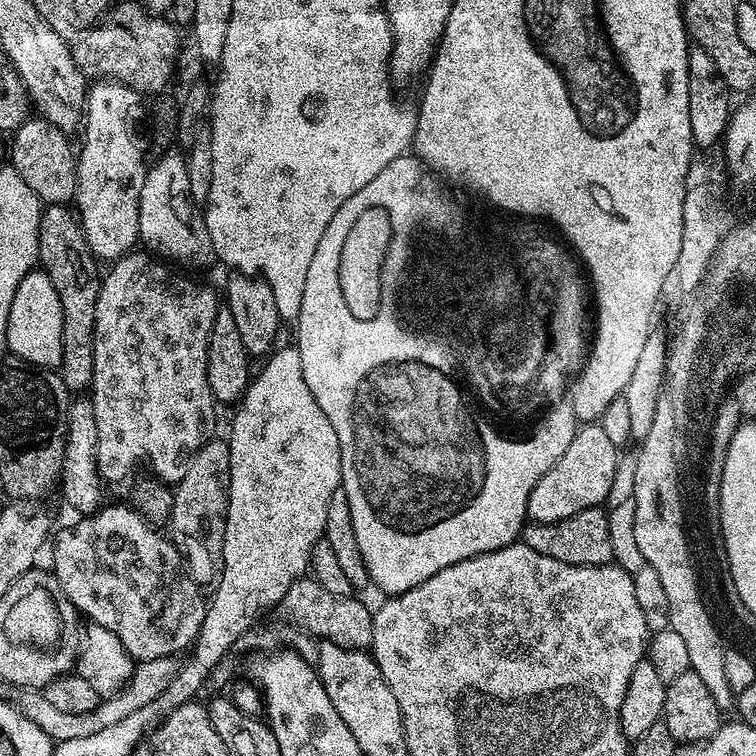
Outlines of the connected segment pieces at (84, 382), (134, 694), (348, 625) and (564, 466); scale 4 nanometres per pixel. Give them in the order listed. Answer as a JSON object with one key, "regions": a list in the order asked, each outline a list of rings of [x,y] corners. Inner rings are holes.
{"regions":[[[[62,204],[43,209],[38,234],[39,267],[48,273],[62,302],[62,362],[59,374],[69,393],[80,394],[91,389],[94,378],[94,310],[98,306],[101,269],[84,237],[77,213]]],[[[171,656],[166,658],[154,658],[153,660],[141,660],[133,667],[132,677],[120,687],[114,695],[101,699],[100,705],[87,714],[65,714],[63,710],[57,710],[51,702],[39,691],[32,690],[18,700],[18,707],[38,730],[42,730],[53,742],[70,742],[70,738],[86,738],[89,734],[98,734],[98,730],[106,730],[106,726],[114,726],[122,722],[122,718],[130,718],[134,710],[142,710],[146,702],[152,702],[170,686],[170,682],[176,676],[177,661]]],[[[301,578],[292,583],[290,590],[286,590],[282,609],[291,623],[316,637],[317,641],[364,650],[372,643],[373,609],[356,599],[355,595],[330,594],[330,590],[322,590],[316,580]]],[[[588,422],[577,427],[574,442],[570,442],[566,454],[538,478],[528,499],[528,520],[538,524],[558,522],[570,518],[587,508],[601,507],[612,492],[616,480],[616,452],[618,445],[610,442],[606,430],[598,422]]]]}

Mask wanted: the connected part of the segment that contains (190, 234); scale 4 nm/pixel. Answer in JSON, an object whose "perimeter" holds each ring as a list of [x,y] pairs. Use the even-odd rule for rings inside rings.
{"perimeter":[[[181,154],[161,155],[148,169],[139,196],[139,241],[161,259],[188,266],[206,266],[215,261],[210,232],[203,213],[193,202],[187,159]]]}

